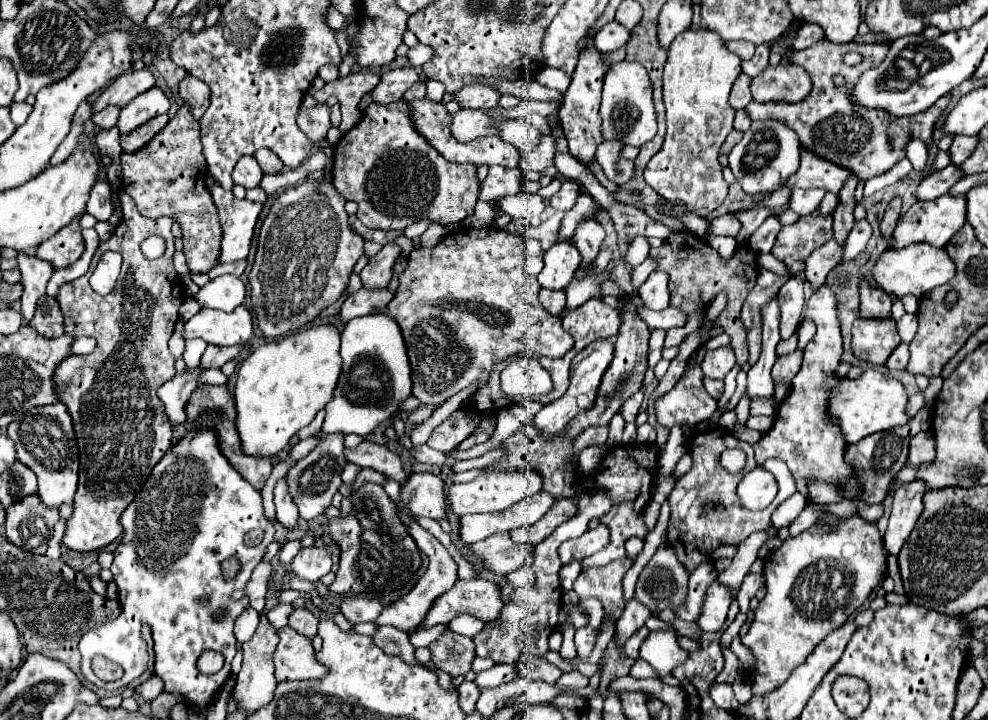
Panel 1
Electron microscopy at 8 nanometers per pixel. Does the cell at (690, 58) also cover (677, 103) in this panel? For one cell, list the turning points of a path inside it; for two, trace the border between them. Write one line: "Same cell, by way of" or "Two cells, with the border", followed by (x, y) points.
Same cell, by way of (683, 80)

